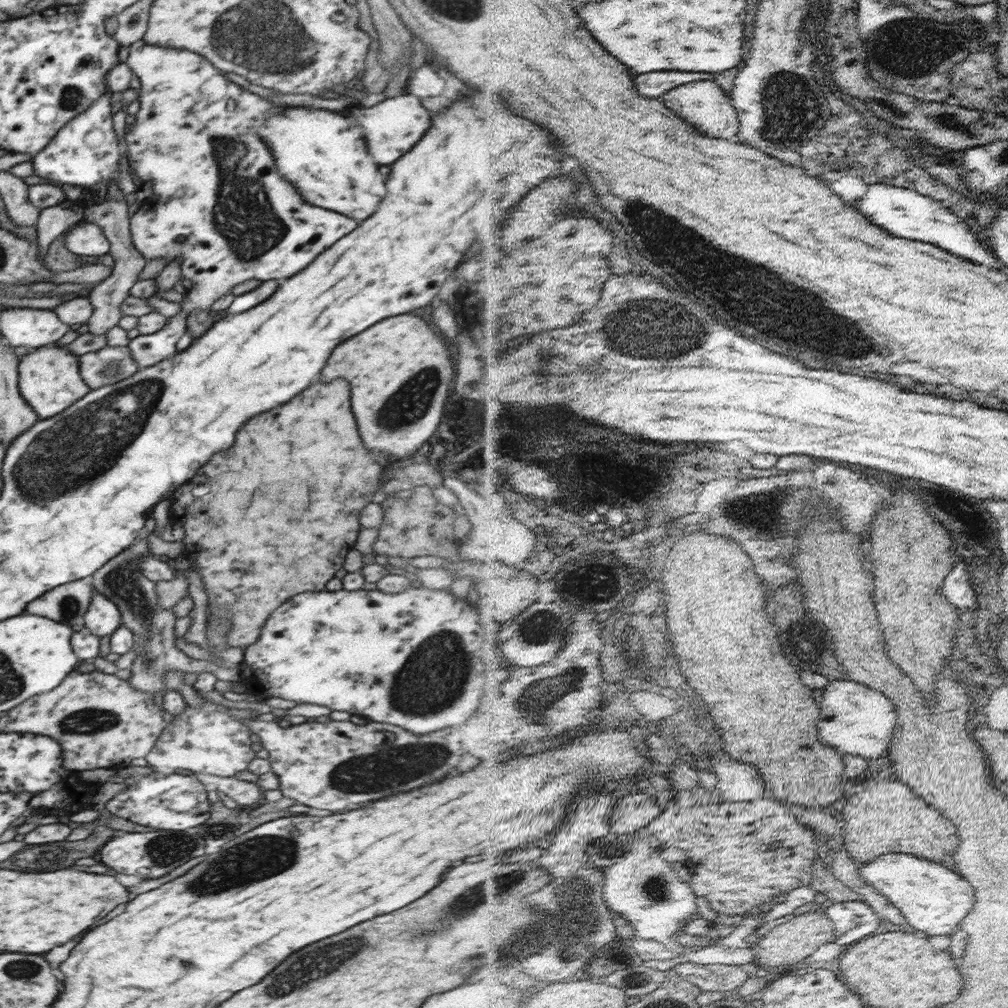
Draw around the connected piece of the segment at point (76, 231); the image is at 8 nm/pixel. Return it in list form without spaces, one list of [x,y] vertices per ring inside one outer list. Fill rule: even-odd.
[[[81,222],[78,226],[68,228],[65,247],[74,254],[82,256],[108,256],[110,241],[103,230],[93,222]]]

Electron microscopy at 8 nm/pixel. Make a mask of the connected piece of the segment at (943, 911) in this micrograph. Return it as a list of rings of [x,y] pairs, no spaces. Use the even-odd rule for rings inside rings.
[[[881,854],[868,864],[862,864],[862,875],[864,875],[866,882],[890,898],[890,901],[907,917],[908,923],[917,932],[923,935],[930,934],[928,937],[950,934],[960,924],[960,920],[970,912],[970,908],[976,902],[974,900],[975,889],[964,878],[960,878],[956,872],[952,872],[950,868],[946,868],[938,862],[932,862],[932,859],[922,858],[915,854]]]

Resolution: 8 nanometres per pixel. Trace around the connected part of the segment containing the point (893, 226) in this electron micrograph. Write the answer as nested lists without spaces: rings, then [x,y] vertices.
[[[889,184],[868,185],[868,192],[855,202],[857,208],[866,212],[872,222],[890,230],[896,236],[912,238],[912,240],[924,240],[934,246],[940,246],[952,254],[958,254],[962,258],[968,258],[972,262],[980,262],[984,266],[998,266],[1002,268],[1002,262],[988,254],[990,248],[982,246],[976,234],[970,230],[963,219],[958,218],[947,206],[916,189],[899,187]]]

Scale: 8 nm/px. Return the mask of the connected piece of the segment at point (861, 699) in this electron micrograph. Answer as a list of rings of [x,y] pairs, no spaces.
[[[837,680],[824,690],[824,718],[819,724],[820,738],[843,754],[859,754],[869,761],[886,756],[899,726],[899,710],[884,691],[855,680]]]

